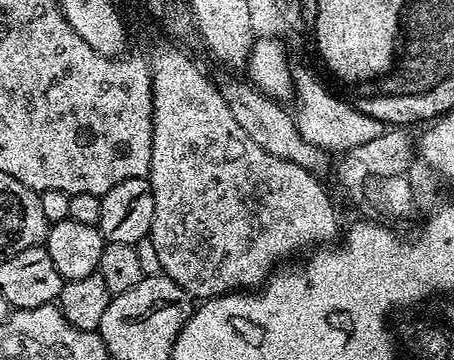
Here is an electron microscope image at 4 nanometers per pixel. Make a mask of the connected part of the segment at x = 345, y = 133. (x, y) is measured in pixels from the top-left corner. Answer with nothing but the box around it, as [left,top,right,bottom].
[293,67,385,154]

